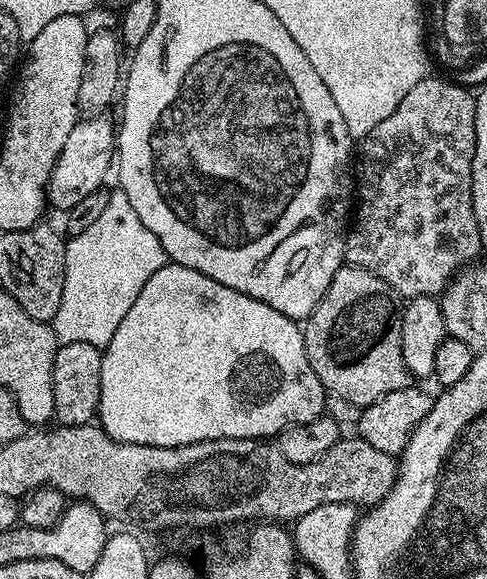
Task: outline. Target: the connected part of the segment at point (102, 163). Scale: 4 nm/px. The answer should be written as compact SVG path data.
M86 115L78 120L76 127L72 127L68 140L64 142L64 147L56 159L54 169L50 172L50 178L46 184L46 199L49 208L69 211L80 203L80 199L85 199L87 195L92 195L92 191L103 188L107 183L106 176L111 176L112 166L116 161L116 125L110 122L106 115Z

